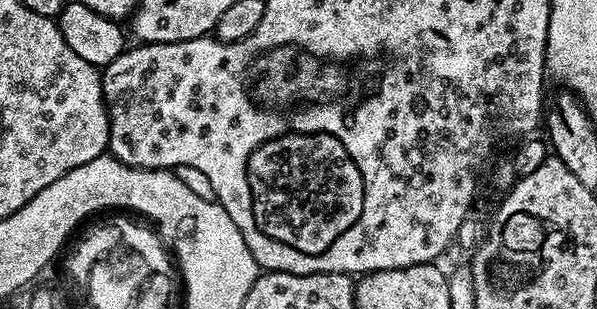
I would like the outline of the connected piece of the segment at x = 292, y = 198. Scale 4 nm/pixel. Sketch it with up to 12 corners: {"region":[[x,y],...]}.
{"region":[[329,133],[248,156],[258,227],[321,253],[362,215],[364,184]]}

